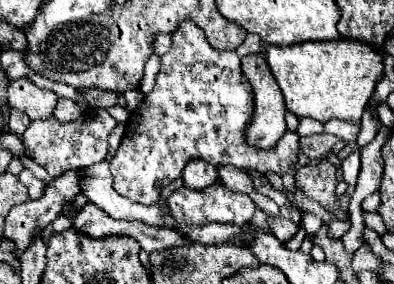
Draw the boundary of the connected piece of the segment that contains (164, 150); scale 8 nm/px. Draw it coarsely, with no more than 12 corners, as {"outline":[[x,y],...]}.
{"outline":[[182,23],[110,163],[142,205],[186,161],[286,173],[296,131],[246,141],[236,51]]}

